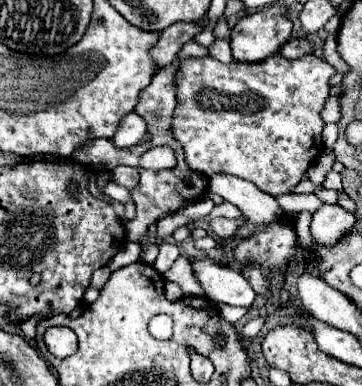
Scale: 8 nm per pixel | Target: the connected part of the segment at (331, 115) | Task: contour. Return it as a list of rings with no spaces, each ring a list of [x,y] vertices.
[[[329,96],[327,98],[325,108],[321,112],[321,118],[325,120],[325,124],[341,120],[341,100],[339,100],[339,96]]]

